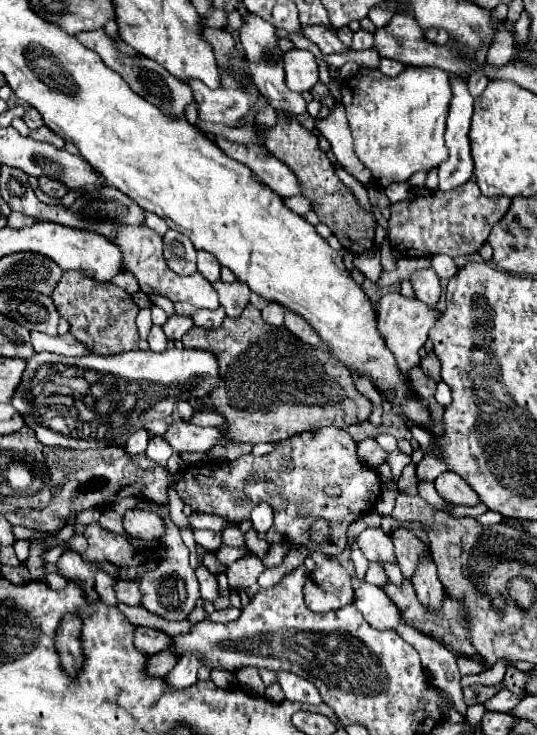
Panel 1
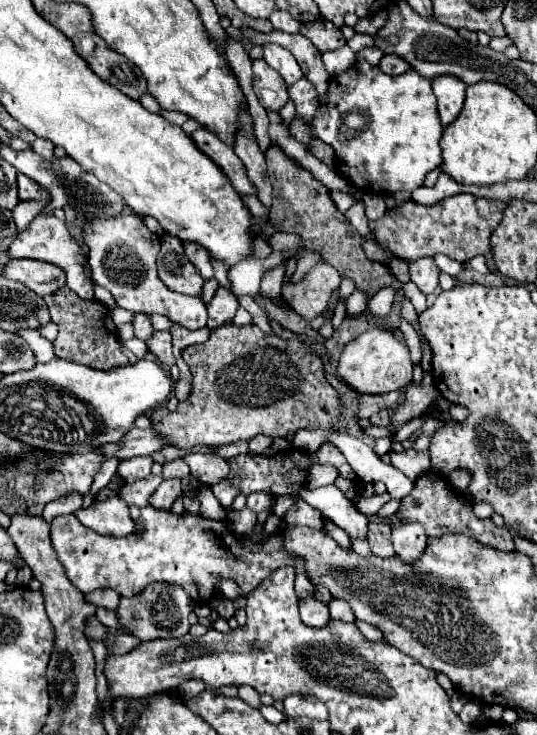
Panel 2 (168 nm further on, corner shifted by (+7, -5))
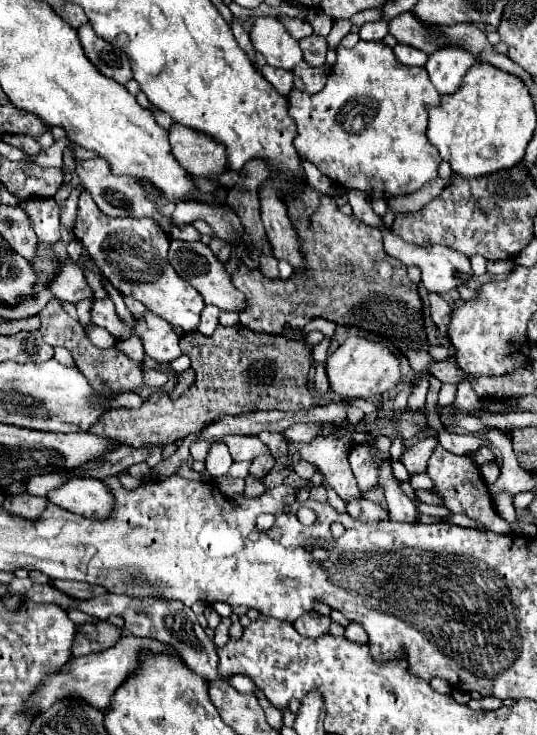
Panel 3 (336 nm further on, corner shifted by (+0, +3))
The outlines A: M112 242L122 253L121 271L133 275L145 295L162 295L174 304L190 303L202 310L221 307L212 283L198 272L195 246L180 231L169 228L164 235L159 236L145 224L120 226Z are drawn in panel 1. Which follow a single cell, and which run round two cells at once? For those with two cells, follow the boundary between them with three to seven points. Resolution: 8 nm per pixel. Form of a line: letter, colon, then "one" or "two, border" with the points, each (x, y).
A: two, border (162, 236), (162, 255), (166, 265), (174, 272), (183, 276), (198, 272)

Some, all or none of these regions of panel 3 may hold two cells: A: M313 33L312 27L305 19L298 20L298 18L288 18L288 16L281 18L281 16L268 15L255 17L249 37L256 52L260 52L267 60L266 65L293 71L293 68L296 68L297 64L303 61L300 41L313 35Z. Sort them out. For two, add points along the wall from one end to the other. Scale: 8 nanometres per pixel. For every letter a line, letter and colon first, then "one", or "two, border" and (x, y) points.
A: two, border (283, 18), (284, 27), (299, 41)

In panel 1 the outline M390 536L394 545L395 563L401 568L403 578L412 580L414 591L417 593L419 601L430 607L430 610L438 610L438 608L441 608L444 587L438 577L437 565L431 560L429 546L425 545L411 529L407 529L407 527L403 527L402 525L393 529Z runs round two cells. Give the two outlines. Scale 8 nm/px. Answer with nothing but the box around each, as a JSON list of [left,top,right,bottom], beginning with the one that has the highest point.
[[391,525,431,580],[412,558,444,610]]

